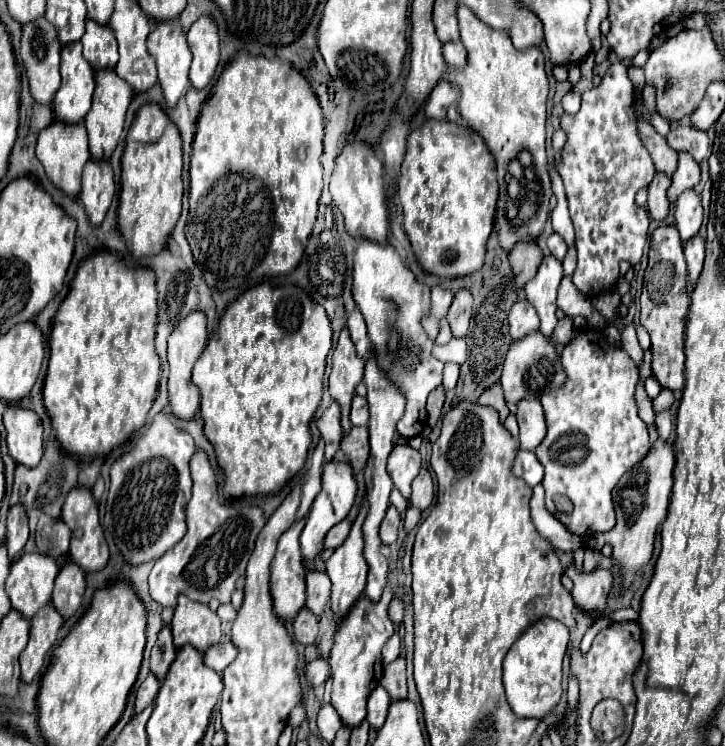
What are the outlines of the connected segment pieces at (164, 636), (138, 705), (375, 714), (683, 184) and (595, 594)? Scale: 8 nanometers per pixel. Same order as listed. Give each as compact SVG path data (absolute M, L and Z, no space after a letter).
M163 626L157 634L157 642L151 650L151 672L163 680L169 666L173 664L175 660L175 652L177 648L173 646L173 636L171 636L171 628L169 626Z
M149 674L143 682L141 682L141 686L139 686L139 690L137 690L137 698L135 698L135 708L133 708L133 714L139 714L143 708L147 708L149 704L153 704L153 700L155 700L155 696L157 696L157 692L159 692L159 680L153 676L153 674Z
M377 686L371 696L369 696L369 702L367 702L367 722L379 730L385 722L385 716L387 716L387 708L391 704L391 698L387 694L387 690L383 686Z
M679 152L679 168L677 172L673 174L673 182L669 186L669 200L671 204L675 204L677 196L689 188L693 188L695 184L699 184L701 180L701 170L699 170L699 164L693 160L691 154L685 154L685 152Z
M571 563L565 574L575 582L571 594L579 610L587 614L597 614L601 618L611 618L615 622L637 621L637 612L633 608L607 609L607 598L613 588L613 574L609 570L579 574Z

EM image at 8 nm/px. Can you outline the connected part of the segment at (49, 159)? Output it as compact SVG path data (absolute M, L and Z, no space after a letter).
M53 122L45 130L41 130L37 138L37 158L43 164L47 178L53 182L67 196L77 196L81 192L81 172L85 162L89 162L89 146L87 146L87 132L83 124L65 126L61 122Z

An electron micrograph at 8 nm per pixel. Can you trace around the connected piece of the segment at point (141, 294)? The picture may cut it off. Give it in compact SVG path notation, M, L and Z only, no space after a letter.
M97 252L81 262L71 290L53 320L49 340L51 356L43 386L43 404L65 452L87 460L105 456L113 448L125 444L131 434L145 424L161 374L159 356L155 352L155 326L157 288L153 270L131 272L111 252Z

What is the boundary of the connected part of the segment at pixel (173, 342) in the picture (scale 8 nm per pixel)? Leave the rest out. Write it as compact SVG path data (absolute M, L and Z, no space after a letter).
M191 312L183 322L177 324L173 334L169 336L169 348L167 348L167 358L169 358L169 402L173 416L179 420L193 420L197 410L199 410L199 388L191 380L191 370L201 356L203 348L207 344L207 328L205 328L205 314L203 312Z

